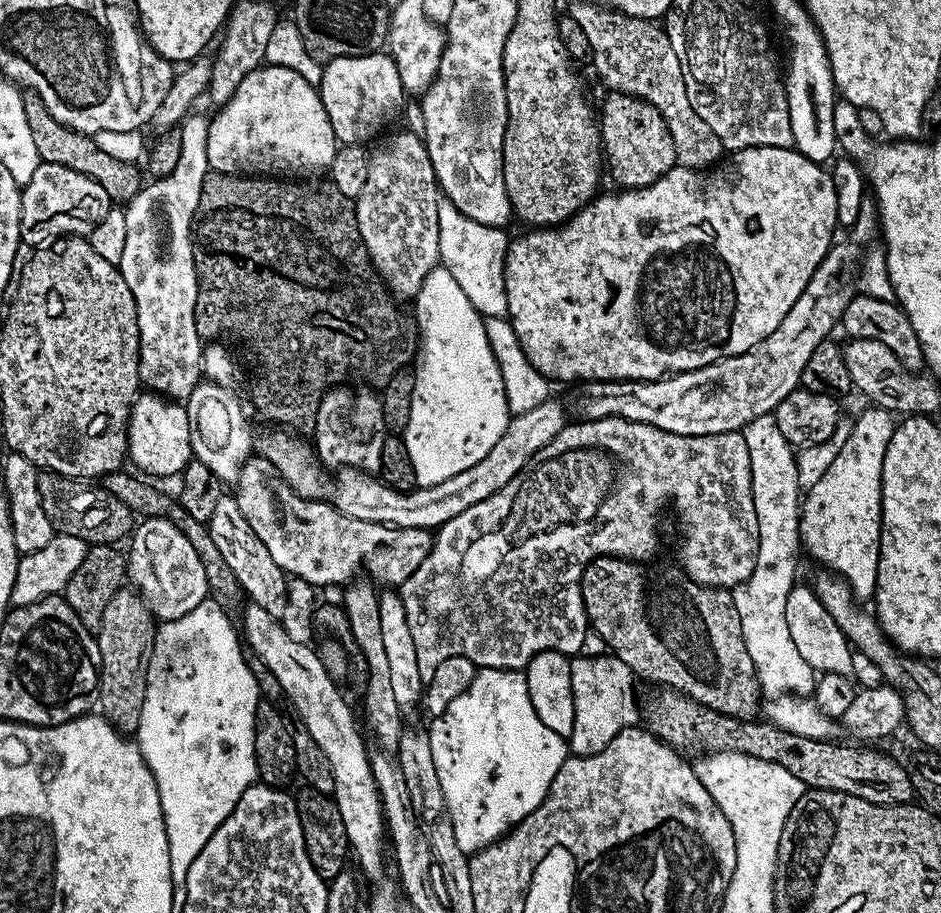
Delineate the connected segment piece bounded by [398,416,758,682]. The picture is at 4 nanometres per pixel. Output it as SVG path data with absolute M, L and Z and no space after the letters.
M607 416L605 420L589 420L585 419L584 424L565 423L564 428L554 437L549 444L542 446L542 450L538 450L538 454L534 454L534 458L530 458L530 462L526 462L526 466L514 478L510 478L510 482L506 482L506 486L502 486L502 490L498 490L498 494L490 494L490 498L486 498L486 502L478 502L478 506L470 506L470 510L466 510L462 514L458 514L458 518L450 518L450 522L446 522L435 533L432 549L430 554L426 554L426 558L418 570L414 570L414 574L410 574L410 578L406 578L406 582L399 585L400 600L406 606L406 622L410 622L410 634L414 637L414 650L418 654L418 674L420 679L427 682L430 678L434 678L434 670L438 670L438 666L442 662L446 662L446 658L454 658L455 656L472 656L476 661L477 669L481 668L511 668L513 670L527 669L528 663L539 652L561 652L563 656L569 658L575 657L577 654L583 653L584 635L589 635L590 625L588 623L588 615L584 613L584 603L582 602L582 586L580 579L584 573L584 567L596 560L599 556L619 556L637 562L644 562L649 559L648 556L656 548L656 515L660 512L660 507L667 500L676 500L676 512L680 515L680 520L684 523L684 554L682 560L678 562L679 567L684 569L684 573L694 582L705 584L711 588L727 588L729 590L741 584L742 581L748 580L750 574L754 570L754 562L758 558L758 518L754 514L754 496L752 494L752 471L750 470L750 450L746 450L746 442L744 441L743 431L739 432L723 432L722 434L710 434L709 436L679 436L678 434L670 434L666 430L658 430L654 426L646 426L642 422L630 422L623 420L617 416Z

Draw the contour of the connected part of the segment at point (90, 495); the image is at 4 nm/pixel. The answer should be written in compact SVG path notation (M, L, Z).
M44 474L40 478L40 497L46 514L52 520L57 533L65 532L82 538L85 544L115 545L129 535L134 528L134 513L118 498L114 498L103 487L91 488L91 483L77 482L67 476Z

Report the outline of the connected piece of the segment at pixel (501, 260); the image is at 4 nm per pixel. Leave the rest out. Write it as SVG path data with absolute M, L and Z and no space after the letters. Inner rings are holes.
M441 199L438 206L438 250L440 264L450 274L454 274L458 286L470 298L470 306L478 310L481 316L503 316L508 312L505 294L505 258L508 254L510 236L504 228L482 226L474 218L466 218L450 201Z

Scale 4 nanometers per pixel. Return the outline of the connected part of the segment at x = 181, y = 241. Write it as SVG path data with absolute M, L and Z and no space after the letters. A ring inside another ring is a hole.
M189 114L179 125L182 134L182 155L178 166L169 176L153 179L145 183L133 200L127 201L126 246L122 250L122 262L118 271L126 278L130 294L134 294L138 330L140 331L140 382L145 389L171 398L177 402L187 401L188 395L202 380L202 341L196 329L196 254L194 251L194 221L198 198L202 194L202 182L210 174L206 158L206 138L209 117Z

